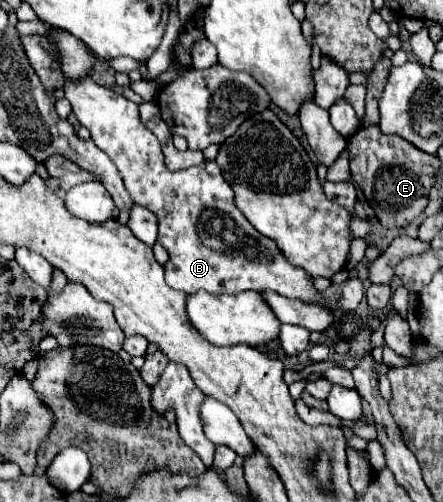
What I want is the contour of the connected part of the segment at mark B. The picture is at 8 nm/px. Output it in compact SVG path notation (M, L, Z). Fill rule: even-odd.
M90 76L82 80L64 80L64 98L70 100L72 112L78 118L78 122L90 130L90 136L94 144L110 156L114 166L120 170L126 190L134 196L134 202L138 206L144 206L152 212L156 212L160 220L160 232L158 242L168 250L170 260L164 264L166 270L166 284L174 290L196 294L198 290L206 290L210 294L236 294L244 290L272 290L292 300L302 300L304 304L322 304L332 310L340 310L342 314L352 314L360 300L364 298L364 288L358 278L346 280L342 294L336 302L324 302L322 294L314 288L312 276L288 262L288 258L280 252L280 248L274 244L272 238L266 238L260 234L246 216L234 206L234 196L230 184L222 178L222 172L216 162L202 162L200 166L192 166L188 170L170 172L164 166L164 156L158 138L142 124L138 114L138 104L114 94L112 90L98 86Z

